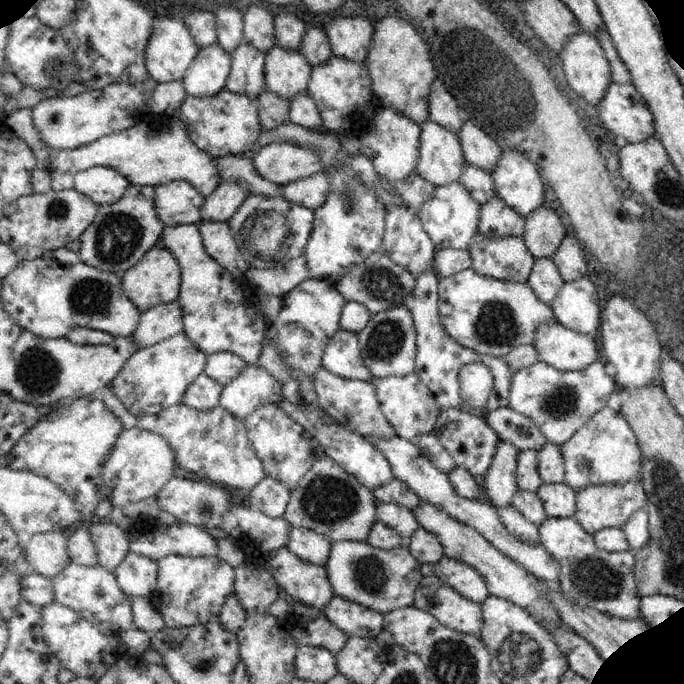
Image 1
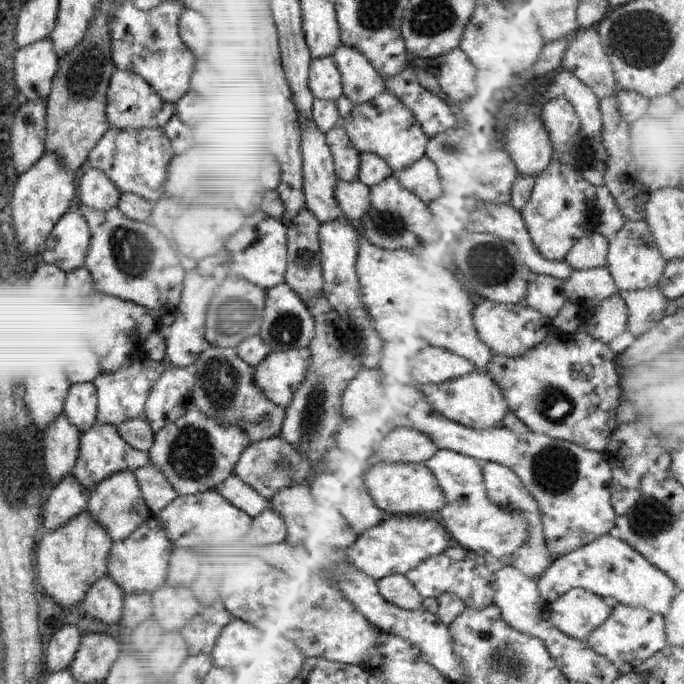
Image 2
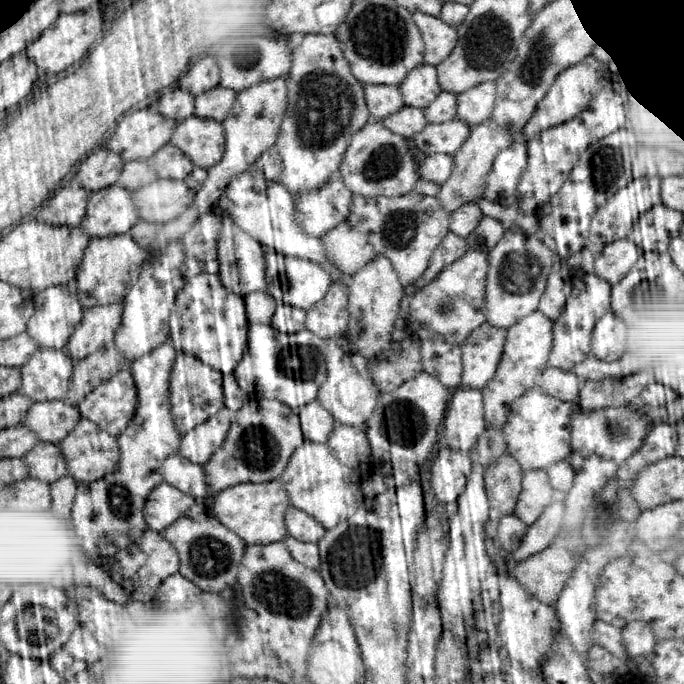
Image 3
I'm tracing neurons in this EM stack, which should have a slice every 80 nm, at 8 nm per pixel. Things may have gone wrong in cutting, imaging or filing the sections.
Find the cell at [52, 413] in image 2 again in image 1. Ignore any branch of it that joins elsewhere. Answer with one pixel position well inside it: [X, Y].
[518, 181]

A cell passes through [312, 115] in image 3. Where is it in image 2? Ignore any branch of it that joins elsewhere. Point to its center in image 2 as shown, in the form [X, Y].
[136, 162]

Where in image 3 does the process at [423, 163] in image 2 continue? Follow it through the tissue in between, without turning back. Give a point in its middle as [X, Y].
[480, 352]

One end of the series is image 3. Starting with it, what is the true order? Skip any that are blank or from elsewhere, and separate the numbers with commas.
3, 1, 2

